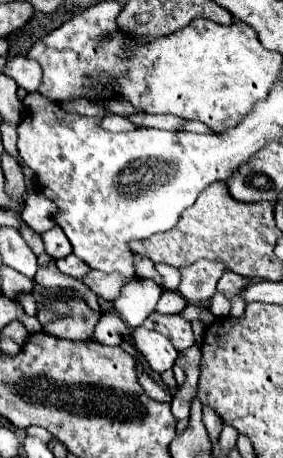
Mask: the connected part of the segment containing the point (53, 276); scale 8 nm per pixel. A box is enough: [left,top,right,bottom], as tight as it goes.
[35,259,100,310]

